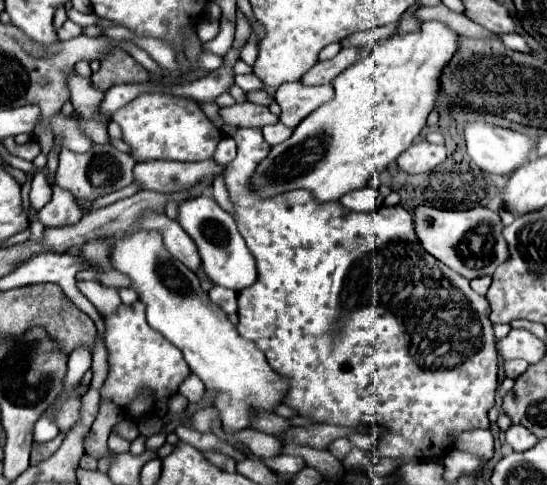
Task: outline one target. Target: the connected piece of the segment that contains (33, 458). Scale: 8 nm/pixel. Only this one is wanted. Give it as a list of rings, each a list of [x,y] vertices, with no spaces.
[[[58,434],[54,440],[50,440],[46,444],[34,444],[32,454],[30,454],[30,466],[36,466],[36,464],[44,462],[46,458],[50,458],[60,448],[62,440],[64,440],[64,434]]]

